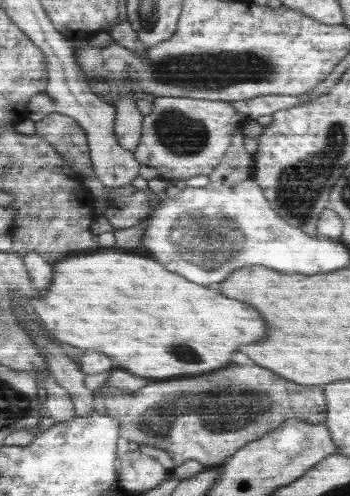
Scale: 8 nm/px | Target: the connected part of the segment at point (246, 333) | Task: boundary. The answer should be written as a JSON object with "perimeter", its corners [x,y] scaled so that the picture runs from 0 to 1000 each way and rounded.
{"perimeter":[[[334,504],[243,506],[149,530],[149,567],[134,585],[117,589],[117,601],[94,605],[91,621],[157,688],[234,708],[280,706],[323,722],[337,742],[391,760],[469,766],[637,742],[660,734],[660,714],[677,710],[689,694],[723,694],[757,677],[757,645],[723,617],[643,601],[626,585],[563,577],[471,544],[449,522],[346,512]]]}

